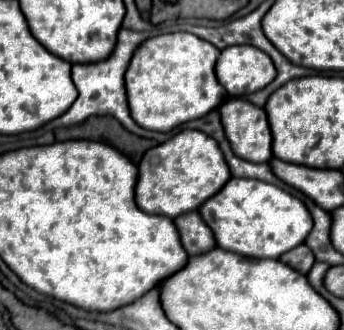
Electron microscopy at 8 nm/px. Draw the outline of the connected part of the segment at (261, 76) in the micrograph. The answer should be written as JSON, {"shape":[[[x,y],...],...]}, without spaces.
{"shape":[[[234,45],[220,51],[216,61],[216,77],[232,97],[246,97],[266,87],[276,69],[272,59],[258,47]]]}

